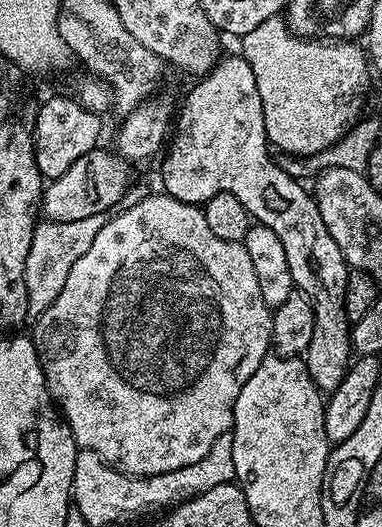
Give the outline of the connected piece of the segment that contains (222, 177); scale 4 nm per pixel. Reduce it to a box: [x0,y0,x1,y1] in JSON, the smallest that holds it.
[162,55,353,395]

